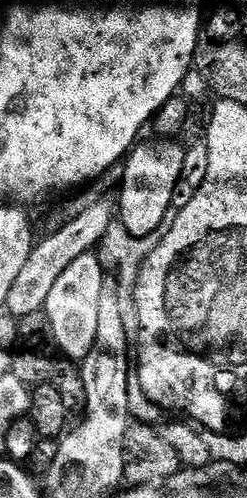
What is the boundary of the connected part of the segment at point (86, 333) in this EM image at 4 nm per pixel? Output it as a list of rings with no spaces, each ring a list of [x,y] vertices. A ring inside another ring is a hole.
[[[85,252],[60,278],[56,278],[56,286],[52,286],[52,294],[48,294],[45,306],[46,317],[50,319],[54,344],[70,360],[81,362],[92,350],[96,342],[96,325],[100,319],[100,298],[104,281],[102,281],[102,264],[94,252]]]

